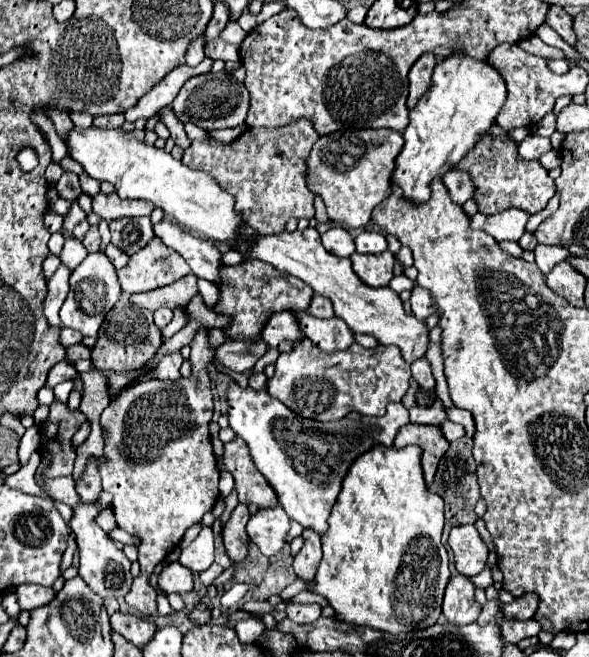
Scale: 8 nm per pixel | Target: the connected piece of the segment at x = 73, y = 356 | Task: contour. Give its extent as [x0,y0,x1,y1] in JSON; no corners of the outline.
[67,343,91,361]

